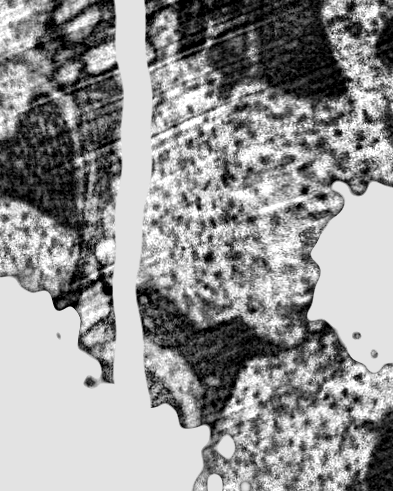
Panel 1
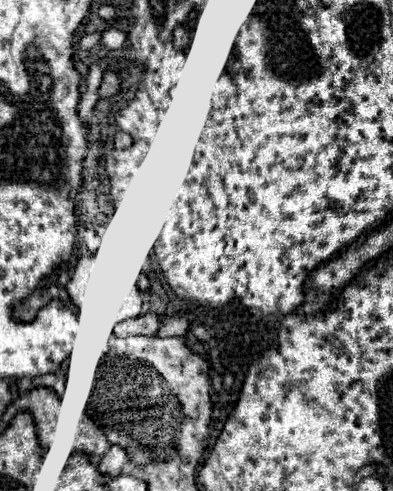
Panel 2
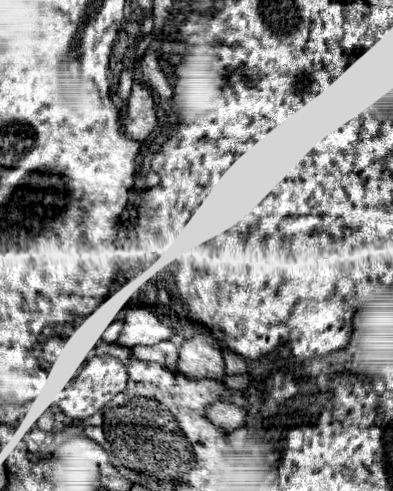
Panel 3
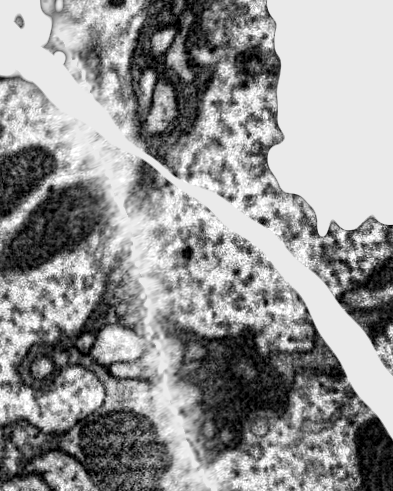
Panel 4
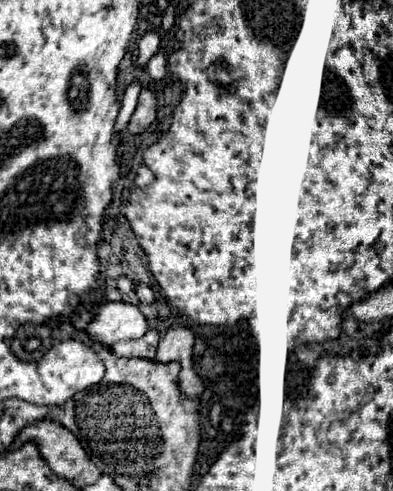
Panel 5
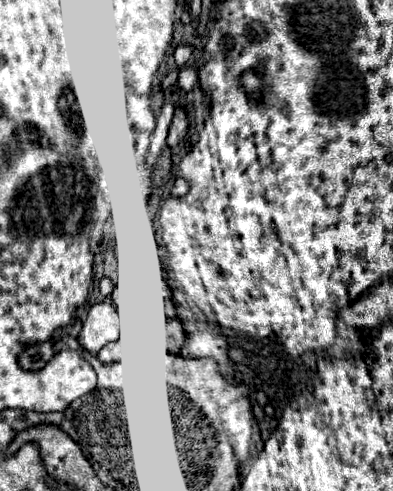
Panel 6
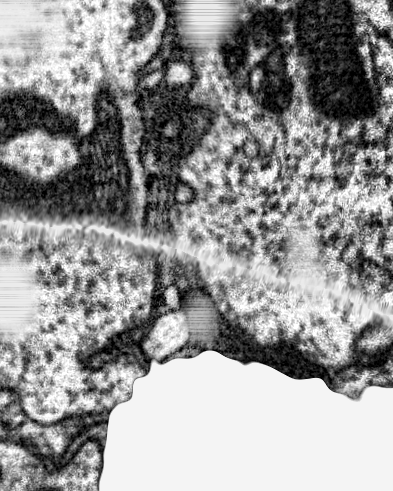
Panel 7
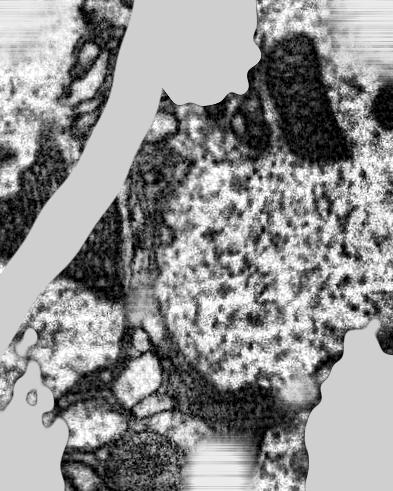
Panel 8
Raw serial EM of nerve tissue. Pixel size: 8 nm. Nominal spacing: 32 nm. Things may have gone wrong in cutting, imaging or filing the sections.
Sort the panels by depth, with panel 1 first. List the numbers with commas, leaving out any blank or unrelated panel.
1, 8, 7, 2, 6, 5, 4, 3

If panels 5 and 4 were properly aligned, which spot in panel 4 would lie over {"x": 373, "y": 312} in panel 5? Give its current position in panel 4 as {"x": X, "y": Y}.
{"x": 366, "y": 302}

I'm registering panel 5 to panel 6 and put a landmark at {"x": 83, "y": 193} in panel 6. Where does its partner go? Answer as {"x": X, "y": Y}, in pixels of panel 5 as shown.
{"x": 74, "y": 181}

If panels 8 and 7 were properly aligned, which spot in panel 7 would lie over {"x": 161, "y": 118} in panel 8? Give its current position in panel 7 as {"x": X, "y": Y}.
{"x": 175, "y": 67}

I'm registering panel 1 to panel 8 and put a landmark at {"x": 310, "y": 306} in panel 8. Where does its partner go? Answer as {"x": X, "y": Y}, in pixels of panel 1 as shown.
{"x": 300, "y": 243}

